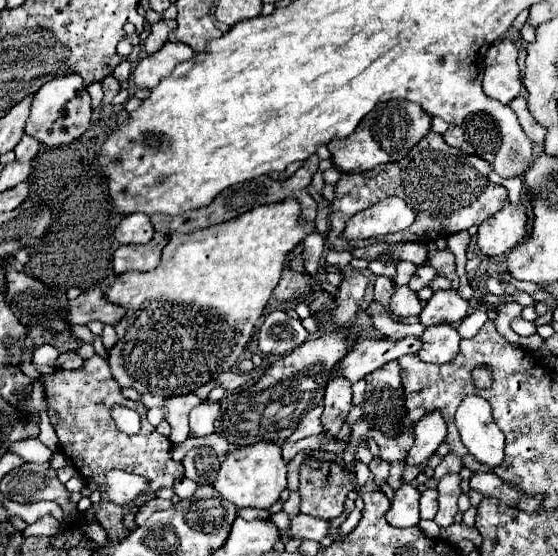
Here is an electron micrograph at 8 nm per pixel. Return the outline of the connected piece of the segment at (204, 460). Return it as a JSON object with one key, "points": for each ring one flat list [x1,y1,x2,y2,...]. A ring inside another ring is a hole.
{"points":[[207,446,193,448,183,458,185,476,195,480,197,484,213,484,221,462,223,462,223,456,217,456,215,450,207,448]]}

